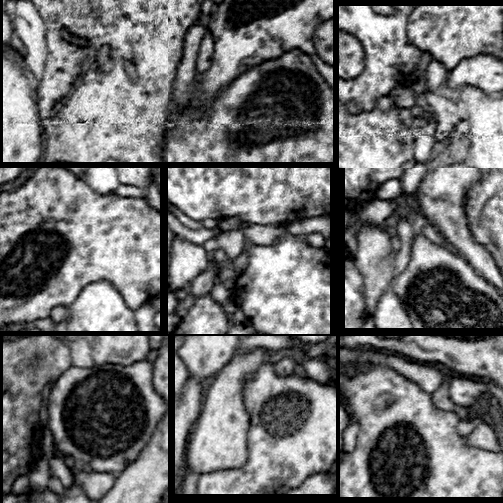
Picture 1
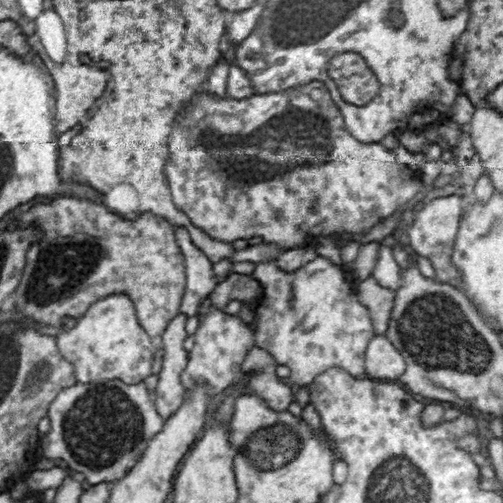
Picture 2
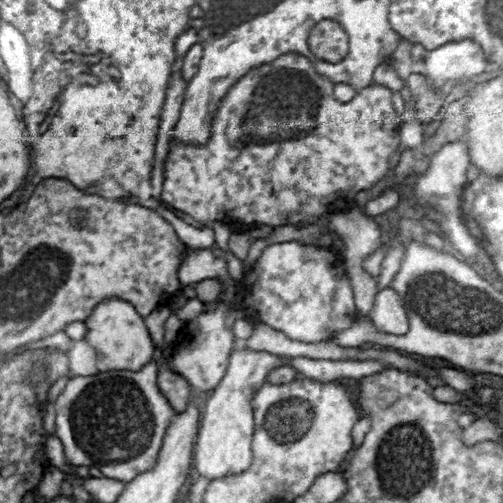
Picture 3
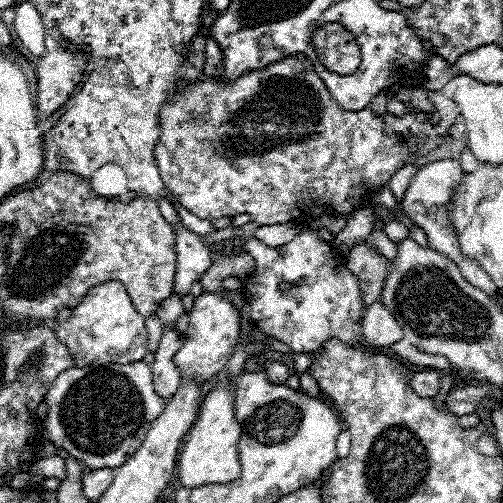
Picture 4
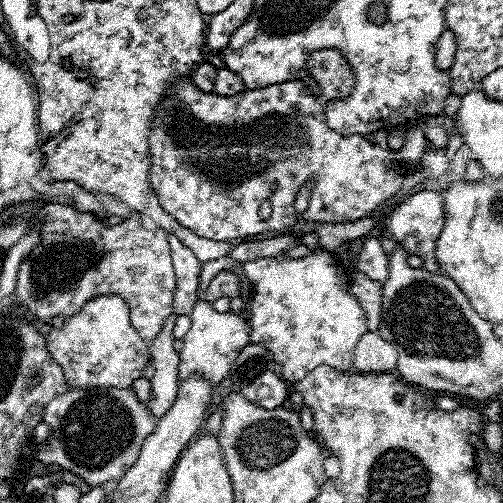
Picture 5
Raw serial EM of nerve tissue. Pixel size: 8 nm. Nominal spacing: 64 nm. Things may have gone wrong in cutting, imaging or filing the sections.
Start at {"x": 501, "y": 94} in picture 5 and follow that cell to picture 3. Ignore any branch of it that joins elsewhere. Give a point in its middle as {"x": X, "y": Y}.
{"x": 458, "y": 59}

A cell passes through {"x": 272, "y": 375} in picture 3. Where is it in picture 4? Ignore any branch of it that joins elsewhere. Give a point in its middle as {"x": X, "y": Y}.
{"x": 277, "y": 372}

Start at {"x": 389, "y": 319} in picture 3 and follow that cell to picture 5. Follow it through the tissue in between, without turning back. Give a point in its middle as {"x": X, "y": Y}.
{"x": 373, "y": 354}

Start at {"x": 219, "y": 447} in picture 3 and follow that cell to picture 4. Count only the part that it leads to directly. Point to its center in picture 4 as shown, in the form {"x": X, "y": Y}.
{"x": 211, "y": 455}

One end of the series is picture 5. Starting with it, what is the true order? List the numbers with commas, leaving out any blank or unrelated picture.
5, 2, 4, 1, 3

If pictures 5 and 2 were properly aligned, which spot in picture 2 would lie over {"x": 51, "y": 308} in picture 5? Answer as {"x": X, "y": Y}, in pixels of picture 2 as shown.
{"x": 60, "y": 303}

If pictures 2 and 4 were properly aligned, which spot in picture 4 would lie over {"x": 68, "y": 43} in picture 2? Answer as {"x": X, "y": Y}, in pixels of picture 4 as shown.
{"x": 47, "y": 29}

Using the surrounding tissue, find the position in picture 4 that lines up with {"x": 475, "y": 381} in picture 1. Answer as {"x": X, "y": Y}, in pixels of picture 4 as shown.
{"x": 471, "y": 387}

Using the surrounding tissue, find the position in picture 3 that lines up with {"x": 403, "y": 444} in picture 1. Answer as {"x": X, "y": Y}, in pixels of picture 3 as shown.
{"x": 410, "y": 439}

